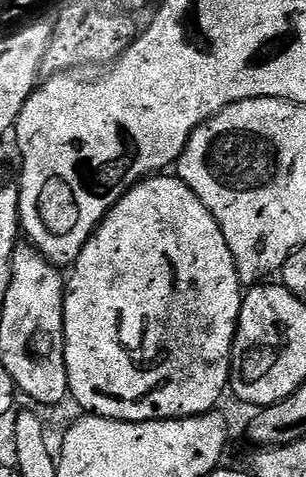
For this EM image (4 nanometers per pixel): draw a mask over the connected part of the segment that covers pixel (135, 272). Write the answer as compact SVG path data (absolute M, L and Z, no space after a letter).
M151 176L151 177L148 177L148 178L144 178L144 179L142 179L142 181L141 181L141 183L140 183L140 184L139 184L139 185L137 185L137 186L134 186L134 187L133 187L133 188L132 188L132 189L130 189L130 191L128 191L128 193L127 193L127 194L125 194L125 196L123 196L123 197L122 197L122 198L121 198L121 200L120 200L120 201L118 201L118 203L116 203L116 205L115 205L115 206L114 206L114 207L113 207L113 208L111 208L111 210L110 210L110 212L109 212L109 215L108 215L108 216L107 216L107 217L105 217L105 218L103 218L103 219L102 219L102 225L101 225L101 226L99 226L99 227L98 227L98 229L97 229L97 230L95 230L95 231L94 231L94 233L93 233L93 235L92 235L92 240L91 240L91 241L89 241L89 242L87 242L87 243L86 243L86 249L84 249L84 250L82 250L82 251L81 251L81 252L80 252L80 256L79 256L79 257L78 257L78 260L77 260L77 263L76 263L76 264L75 264L75 265L73 265L73 266L71 266L71 267L69 267L69 270L68 270L68 296L66 296L66 297L63 297L63 300L62 300L62 315L63 315L63 316L64 316L64 340L65 340L65 341L66 341L66 343L65 343L65 344L64 344L64 360L65 360L65 361L66 361L66 363L68 363L68 373L69 373L69 376L70 376L70 389L69 389L69 391L68 391L68 394L69 394L69 397L72 397L72 398L74 398L74 399L76 399L76 401L78 401L78 402L79 402L79 403L80 403L80 405L82 405L82 406L83 406L83 408L84 408L84 410L85 410L85 411L86 411L86 412L93 412L93 413L96 413L96 414L99 414L99 416L100 416L100 417L102 417L102 418L116 418L116 419L119 419L119 420L125 420L125 421L128 421L128 422L148 422L148 421L150 421L150 419L152 419L152 418L194 418L194 417L196 417L196 415L198 415L198 414L205 414L205 413L207 413L207 412L210 412L210 411L213 411L213 410L214 410L214 409L215 409L215 406L214 406L214 402L218 402L218 401L220 401L220 400L221 400L221 398L222 398L222 390L223 390L223 394L224 394L224 387L225 387L225 386L226 386L226 385L227 385L227 383L229 383L229 380L230 380L230 343L231 343L231 341L232 341L232 339L233 339L233 336L234 336L234 333L235 333L235 332L236 332L236 328L237 328L237 327L238 327L238 308L239 308L239 305L240 305L240 283L239 283L239 280L238 280L238 273L237 273L237 272L236 272L236 264L235 264L235 263L234 263L234 259L233 259L233 258L231 258L231 256L230 256L230 249L229 249L229 248L228 248L228 244L227 244L227 243L226 243L226 241L225 241L225 240L224 240L224 236L223 236L223 235L222 235L222 233L221 233L221 232L220 232L220 228L219 228L219 227L218 227L218 225L217 225L217 224L216 224L216 220L215 220L215 219L214 219L214 217L213 217L213 216L212 216L212 212L208 212L208 211L207 211L207 210L206 210L206 209L205 209L205 208L204 208L204 204L203 204L203 203L202 203L202 202L200 202L200 201L199 201L199 200L198 200L198 198L197 198L197 196L196 196L196 195L195 195L195 194L192 194L192 193L191 193L191 192L190 192L190 190L189 190L189 189L188 189L188 187L186 187L186 186L184 186L184 185L182 185L182 180L181 180L181 178L179 178L179 177L177 177L177 176L171 176L171 178L166 178L166 177L170 177L170 176Z

